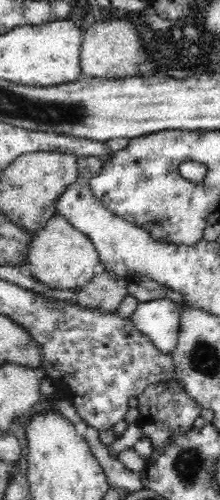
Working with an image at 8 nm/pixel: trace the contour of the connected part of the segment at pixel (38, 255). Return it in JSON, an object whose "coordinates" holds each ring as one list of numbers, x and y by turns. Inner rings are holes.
{"coordinates":[[52,216,43,228,37,231,28,253,32,278,48,287,58,289,80,289,91,281,100,267,97,247,84,232,74,228,66,216]]}

